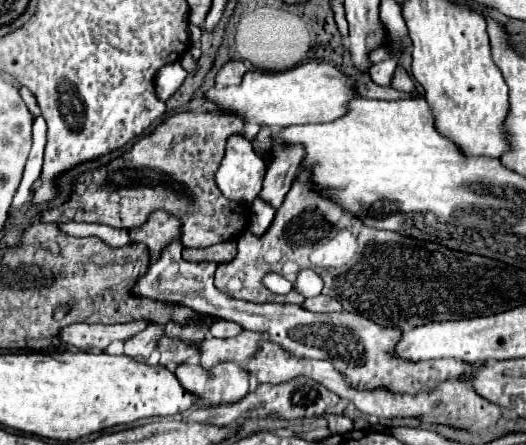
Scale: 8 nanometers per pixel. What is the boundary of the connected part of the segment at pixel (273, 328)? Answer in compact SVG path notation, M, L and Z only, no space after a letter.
M178 234L150 266L148 274L134 286L136 296L146 296L170 304L186 304L200 314L212 314L224 320L238 322L244 330L262 332L272 342L280 344L288 352L306 358L328 360L356 390L386 388L390 392L432 392L442 380L456 380L466 364L454 358L420 360L410 362L396 354L396 344L402 338L402 330L394 326L380 326L368 318L352 312L340 314L314 314L294 304L252 304L232 298L214 286L214 262L186 262L182 260L182 234Z

